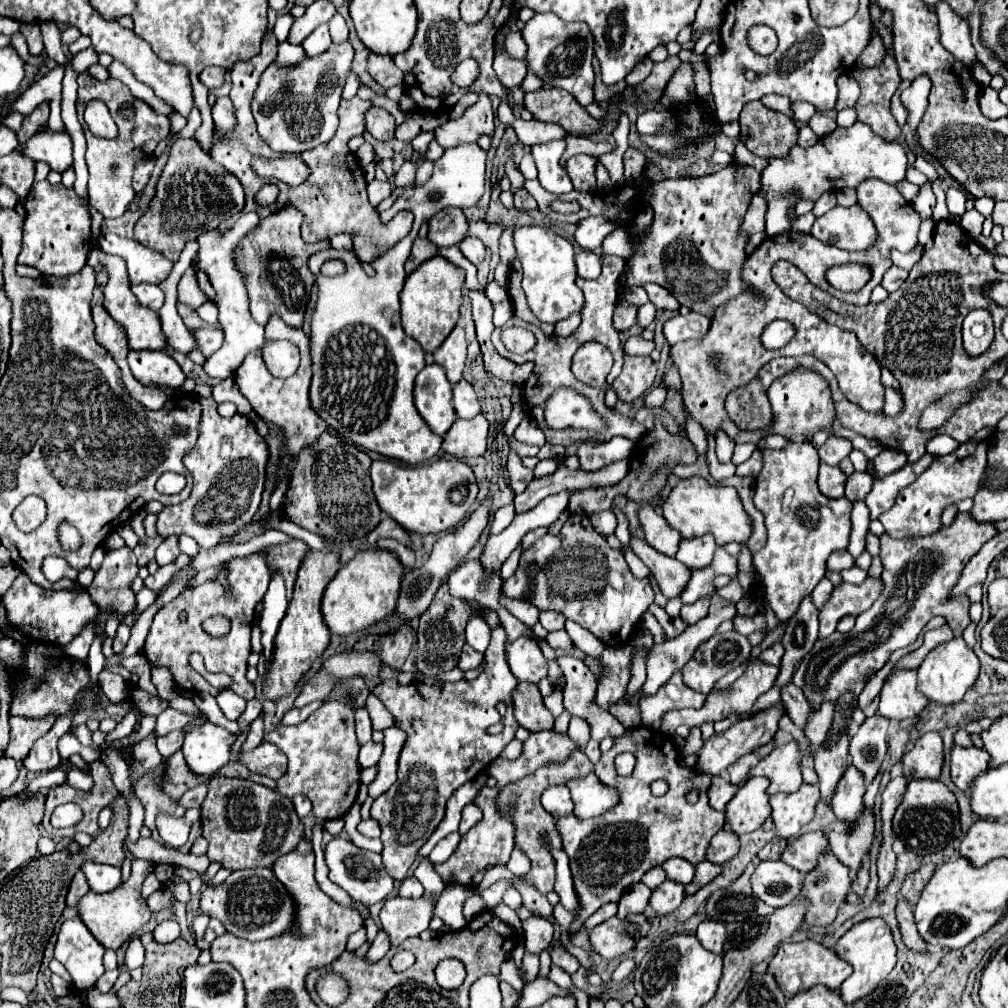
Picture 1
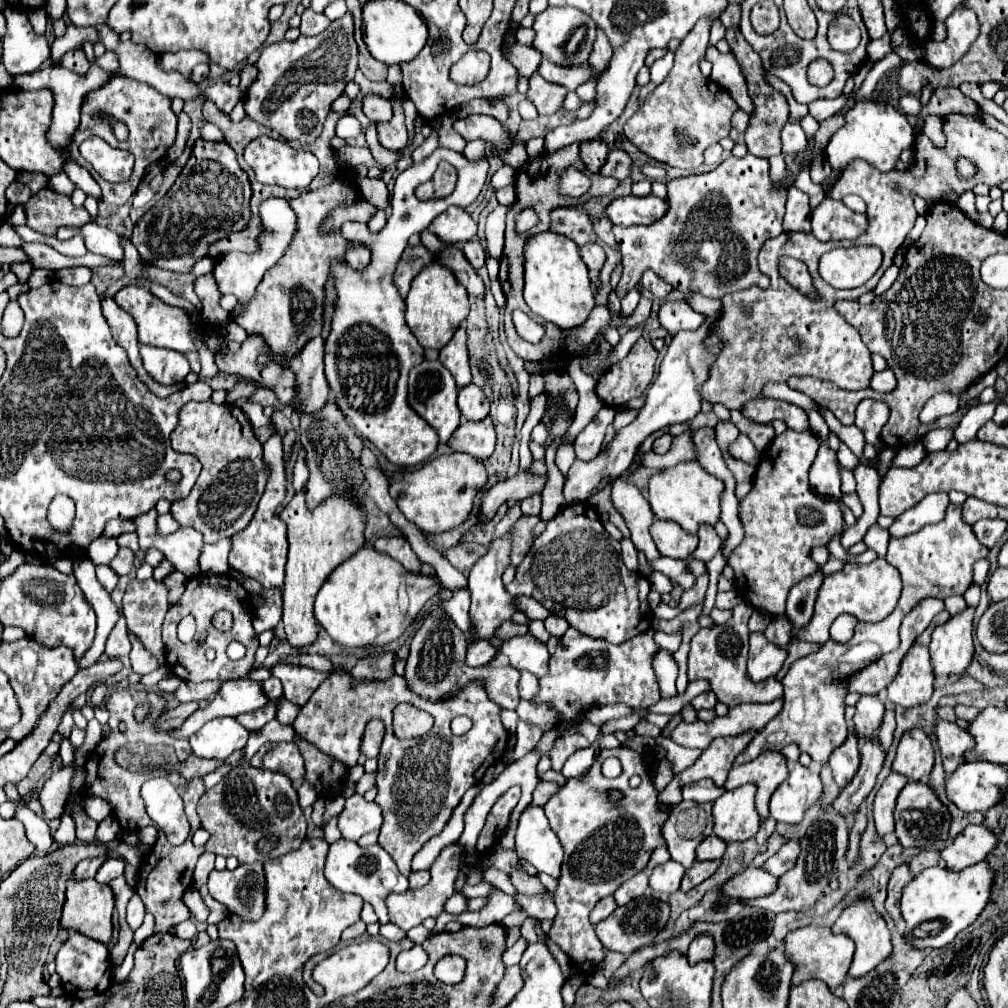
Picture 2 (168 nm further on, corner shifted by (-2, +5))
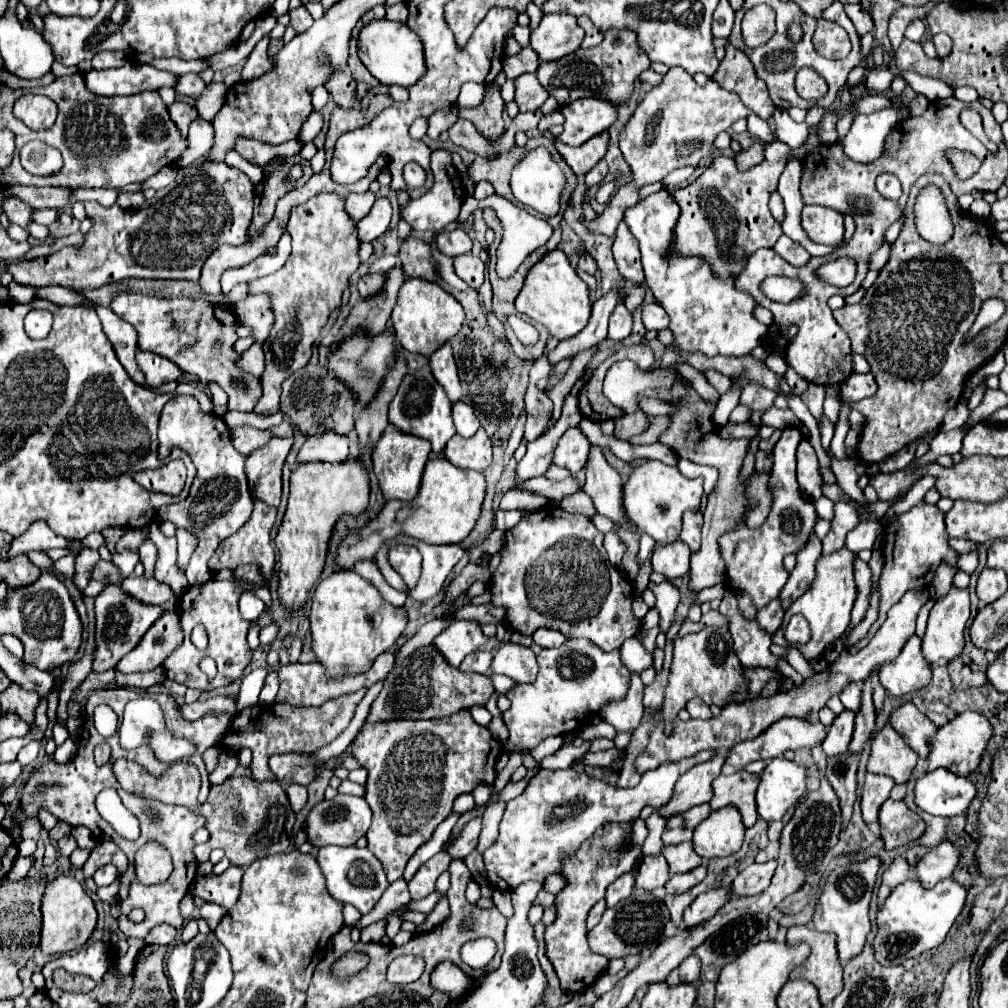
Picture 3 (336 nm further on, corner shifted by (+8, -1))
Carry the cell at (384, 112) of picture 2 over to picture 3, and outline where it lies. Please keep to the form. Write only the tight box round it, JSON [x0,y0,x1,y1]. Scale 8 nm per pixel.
[324,71,356,107]

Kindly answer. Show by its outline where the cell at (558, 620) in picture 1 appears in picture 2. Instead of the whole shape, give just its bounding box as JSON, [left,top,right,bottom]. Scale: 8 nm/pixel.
[546,615,570,637]

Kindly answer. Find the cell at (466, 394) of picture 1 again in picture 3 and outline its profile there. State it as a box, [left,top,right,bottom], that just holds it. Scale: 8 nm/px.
[452,401,480,439]

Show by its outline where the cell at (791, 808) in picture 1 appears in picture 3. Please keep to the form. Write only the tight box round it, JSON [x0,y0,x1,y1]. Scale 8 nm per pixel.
[756,757,806,821]

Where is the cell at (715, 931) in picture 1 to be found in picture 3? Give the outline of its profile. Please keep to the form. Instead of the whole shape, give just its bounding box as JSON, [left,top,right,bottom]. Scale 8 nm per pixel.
[666,955,700,987]

